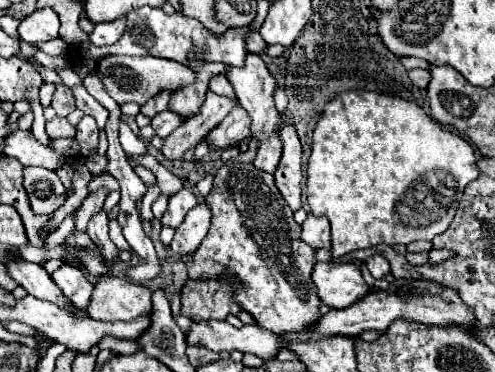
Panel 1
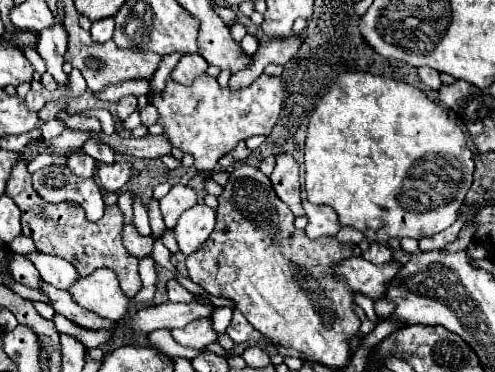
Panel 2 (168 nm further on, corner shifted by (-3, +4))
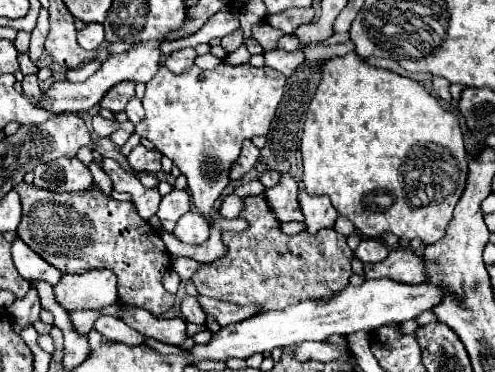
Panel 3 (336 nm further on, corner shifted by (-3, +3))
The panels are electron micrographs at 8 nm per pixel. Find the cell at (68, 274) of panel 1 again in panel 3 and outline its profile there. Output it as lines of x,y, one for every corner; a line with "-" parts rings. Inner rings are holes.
20,238
12,242
12,258
20,276
26,280
44,280
56,286
62,278
62,272
58,268
52,268
52,264
36,256
36,252
32,252
32,248
28,248

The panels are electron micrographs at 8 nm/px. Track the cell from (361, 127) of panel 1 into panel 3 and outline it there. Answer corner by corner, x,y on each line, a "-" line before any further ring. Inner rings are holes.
356,54
330,58
330,60
324,62
322,70
324,70
322,72
322,82
320,82
312,102
310,102
308,118
304,122
304,136
302,136
302,144
300,144
302,162
304,162
306,192
312,194
312,196
328,196
332,200
332,206
340,212
340,216
348,218
356,226
356,230
366,238
380,238
382,234
390,232
390,234
396,234
398,238
406,238
406,240
420,238
424,244
438,242
446,234
446,228
452,220
454,206
458,204
458,200
462,196
462,190
464,190
464,184
466,184
466,178
468,178
468,174
466,174
468,172
468,156
466,156
466,150
464,150
464,138
462,138
458,118
450,112
446,112
438,104
438,100
434,96
430,96
430,92
424,86
420,86
418,82
414,82
406,76
400,76
396,72
384,70
384,68
378,70
378,68
366,64

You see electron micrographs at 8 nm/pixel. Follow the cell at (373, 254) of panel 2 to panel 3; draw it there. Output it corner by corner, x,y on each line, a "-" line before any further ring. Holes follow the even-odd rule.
364,238
360,242
360,246
354,250
354,256
360,258
364,264
368,262
382,262
388,256
388,248
382,240
374,240
374,238

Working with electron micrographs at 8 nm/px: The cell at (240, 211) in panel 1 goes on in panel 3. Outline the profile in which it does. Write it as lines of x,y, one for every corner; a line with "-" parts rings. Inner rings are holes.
264,194
246,196
242,204
238,218
246,220
248,228
244,232
224,232
222,242
228,246
228,254
214,262
200,264
194,272
192,282
200,294
240,306
260,304
262,310
280,310
308,298
326,300
348,286
354,252
346,244
346,236
334,228
324,228
318,234
300,232
288,236
282,232
282,224
276,220
272,208
268,208

